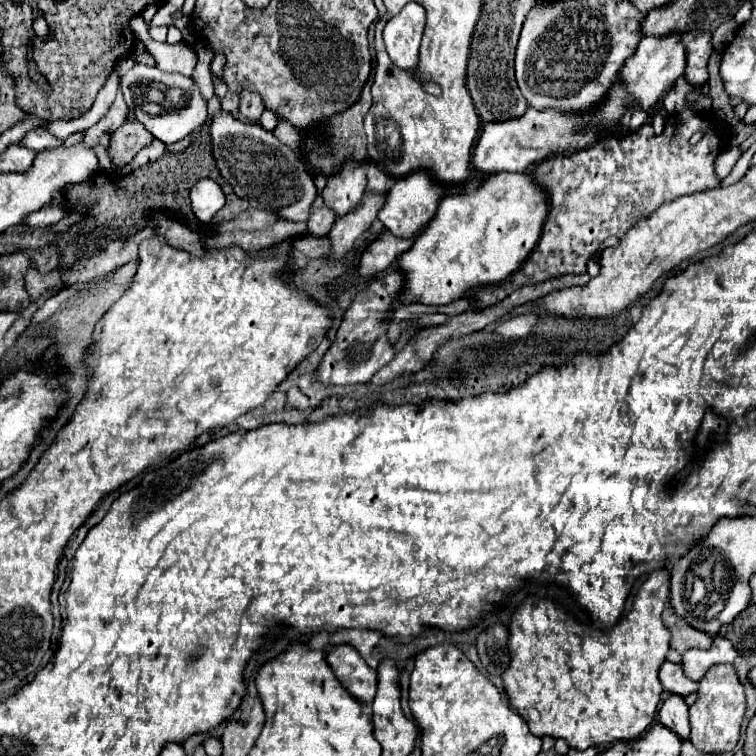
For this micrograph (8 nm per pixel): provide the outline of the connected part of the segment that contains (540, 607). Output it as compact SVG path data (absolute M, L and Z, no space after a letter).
M656 569L652 571L646 581L642 583L638 595L634 597L634 603L632 603L632 609L630 613L620 619L616 625L608 627L608 629L600 629L600 627L594 627L590 629L592 625L590 623L582 623L578 621L576 617L572 617L570 613L566 613L566 609L556 603L554 599L540 599L538 603L532 601L532 597L526 597L524 603L520 603L514 613L510 615L510 633L508 633L508 653L510 653L510 665L508 669L502 673L502 681L504 681L504 689L506 689L506 695L510 699L510 705L524 717L524 720L530 725L530 731L538 737L544 737L544 735L550 735L550 737L562 737L570 747L576 747L576 749L588 749L592 745L610 745L614 741L634 741L634 739L640 739L640 735L654 723L654 715L656 715L656 707L658 707L658 701L660 701L660 693L664 691L660 681L658 681L658 669L660 665L664 663L666 659L666 653L668 653L668 645L670 645L670 631L668 627L664 625L662 621L662 611L664 611L664 605L670 597L670 571L668 569Z

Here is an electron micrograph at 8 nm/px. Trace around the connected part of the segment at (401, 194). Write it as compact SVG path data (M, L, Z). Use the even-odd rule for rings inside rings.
M412 173L404 179L398 179L392 185L392 189L386 191L386 201L378 213L378 219L396 237L412 237L414 231L418 231L436 215L436 209L442 197L444 197L444 187L438 181L428 177L428 173Z

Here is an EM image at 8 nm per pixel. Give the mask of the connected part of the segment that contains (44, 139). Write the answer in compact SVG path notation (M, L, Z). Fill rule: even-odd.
M30 131L24 139L20 139L20 145L22 145L22 147L28 147L28 149L32 149L32 151L42 151L42 149L48 149L48 147L58 147L58 145L62 145L62 141L54 139L54 137L48 135L48 133Z

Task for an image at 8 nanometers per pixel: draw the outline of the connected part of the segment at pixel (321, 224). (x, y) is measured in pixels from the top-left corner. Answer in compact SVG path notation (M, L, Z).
M318 195L316 201L312 203L310 217L306 221L306 225L308 225L306 233L312 237L324 237L328 233L328 229L334 225L334 221L336 221L336 215L322 203L322 197Z

